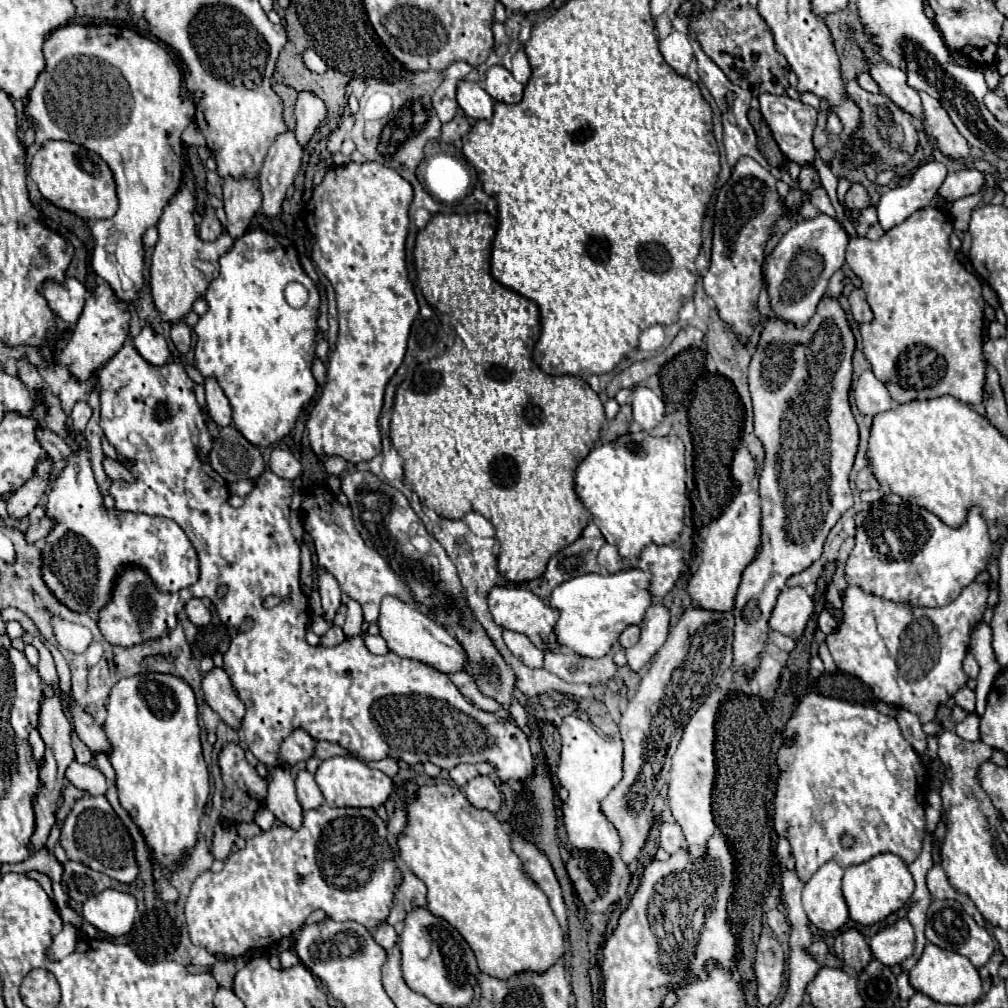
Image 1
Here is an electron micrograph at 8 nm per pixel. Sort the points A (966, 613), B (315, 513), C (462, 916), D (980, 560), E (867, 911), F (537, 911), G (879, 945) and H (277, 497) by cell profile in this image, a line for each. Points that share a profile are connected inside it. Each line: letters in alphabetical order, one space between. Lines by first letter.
A
B
C F
D
E
G
H

